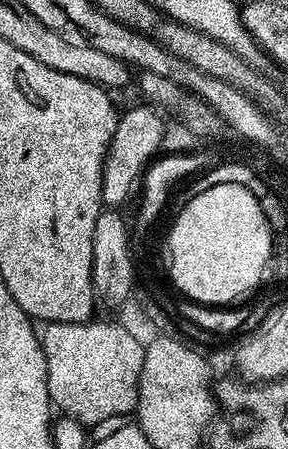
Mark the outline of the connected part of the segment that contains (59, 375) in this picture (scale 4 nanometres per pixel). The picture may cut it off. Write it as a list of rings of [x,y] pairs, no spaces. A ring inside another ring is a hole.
[[[97,322],[48,323],[40,338],[47,361],[48,393],[52,406],[85,427],[136,410],[146,348],[144,342],[140,342],[127,328],[117,323]]]

